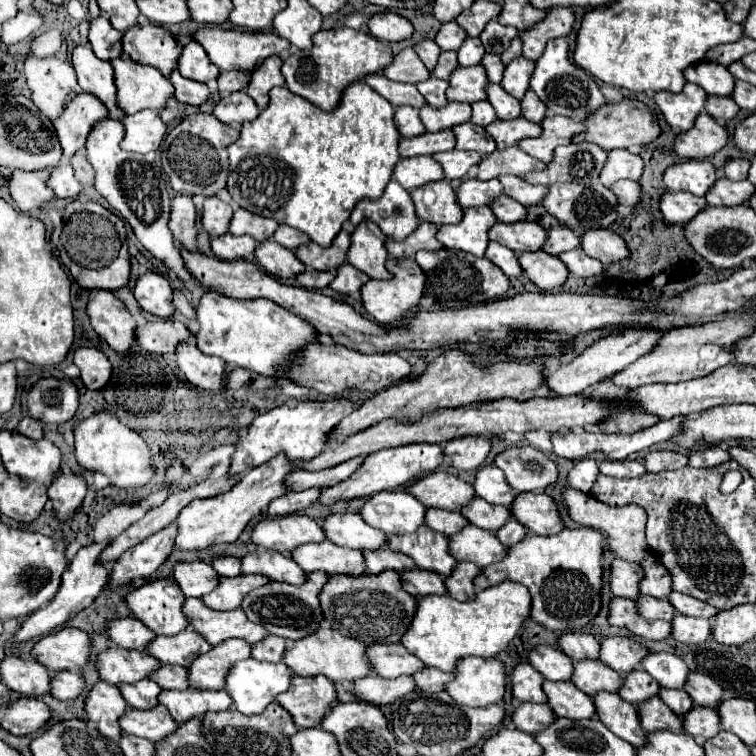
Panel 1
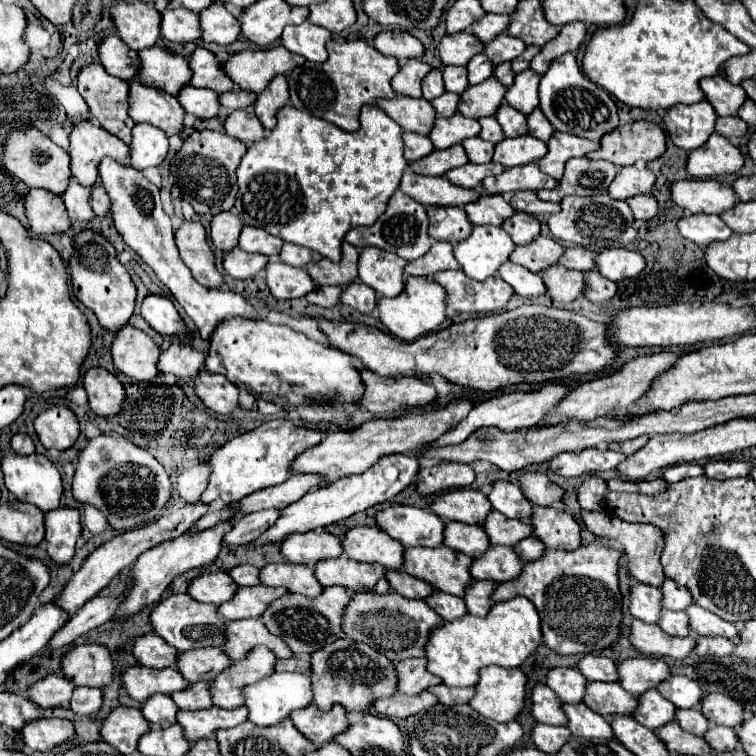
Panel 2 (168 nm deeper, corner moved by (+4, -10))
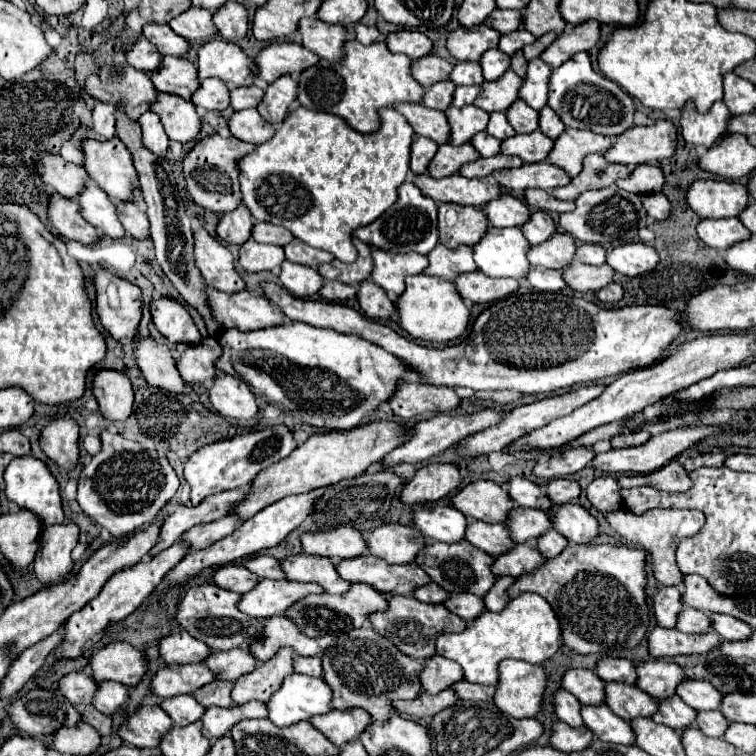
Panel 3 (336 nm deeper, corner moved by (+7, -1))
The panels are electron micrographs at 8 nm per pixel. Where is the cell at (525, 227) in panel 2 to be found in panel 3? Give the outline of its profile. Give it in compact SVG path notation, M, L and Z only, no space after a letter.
M538 210L538 212L532 214L530 222L526 226L522 226L522 232L526 234L528 242L532 246L536 246L536 244L546 242L552 234L556 234L556 224L554 224L554 220L552 220L552 216L548 212Z

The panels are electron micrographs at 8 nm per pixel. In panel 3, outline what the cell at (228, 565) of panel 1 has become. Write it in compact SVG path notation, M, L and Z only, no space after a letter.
M256 556L248 562L244 562L244 566L248 570L252 570L254 574L258 574L260 578L274 578L274 580L286 580L286 574L282 570L280 560L276 560L274 556Z

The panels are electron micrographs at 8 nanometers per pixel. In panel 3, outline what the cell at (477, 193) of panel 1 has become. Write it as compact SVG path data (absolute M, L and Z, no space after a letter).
M502 194L498 202L490 202L490 206L484 206L484 212L490 218L490 224L496 228L524 226L530 220L530 208L510 194Z

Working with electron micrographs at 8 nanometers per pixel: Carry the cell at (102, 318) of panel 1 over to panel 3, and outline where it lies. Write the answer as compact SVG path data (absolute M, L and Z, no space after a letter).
M140 338L136 348L136 362L150 386L182 396L192 392L192 388L180 378L176 358L166 344L158 344L152 338Z

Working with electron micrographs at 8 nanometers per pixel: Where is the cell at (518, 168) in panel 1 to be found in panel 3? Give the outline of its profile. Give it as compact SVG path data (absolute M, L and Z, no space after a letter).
M540 162L540 164L524 164L520 168L510 170L498 170L492 174L502 182L504 188L522 192L526 188L542 188L546 192L552 192L558 186L566 186L572 182L572 178L552 162Z

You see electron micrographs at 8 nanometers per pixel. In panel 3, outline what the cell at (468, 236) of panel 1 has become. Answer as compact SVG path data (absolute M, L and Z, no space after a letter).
M490 228L490 234L486 234L486 238L482 238L482 242L478 242L478 246L474 246L474 260L478 264L478 268L492 278L526 278L530 272L530 262L526 258L530 250L530 242L524 238L520 228Z

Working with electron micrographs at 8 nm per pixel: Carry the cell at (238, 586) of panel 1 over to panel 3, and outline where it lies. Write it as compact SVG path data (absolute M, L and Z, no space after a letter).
M262 580L254 590L242 596L242 612L258 618L282 616L292 604L308 594L322 594L318 584L304 584L294 580Z

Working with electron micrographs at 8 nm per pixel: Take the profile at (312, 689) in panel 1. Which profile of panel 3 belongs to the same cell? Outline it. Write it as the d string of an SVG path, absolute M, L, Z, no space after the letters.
M330 710L330 714L322 714L318 718L310 720L330 742L334 742L338 748L344 744L356 740L372 722L372 716L364 710Z

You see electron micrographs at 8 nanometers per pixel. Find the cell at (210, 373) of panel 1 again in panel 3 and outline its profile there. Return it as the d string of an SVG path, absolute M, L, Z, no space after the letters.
M230 374L216 376L210 388L210 402L228 420L252 420L258 416L256 396L248 384Z

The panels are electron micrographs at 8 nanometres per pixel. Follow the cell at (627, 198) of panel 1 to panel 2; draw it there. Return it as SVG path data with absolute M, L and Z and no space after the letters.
M635 195L627 199L627 205L631 207L635 219L651 219L657 215L657 201L653 195Z

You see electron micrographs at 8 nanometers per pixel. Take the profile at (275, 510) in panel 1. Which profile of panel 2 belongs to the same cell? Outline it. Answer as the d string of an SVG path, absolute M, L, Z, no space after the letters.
M277 509L255 511L255 513L249 513L249 515L243 515L241 519L235 521L233 529L225 535L223 543L225 545L245 545L245 543L251 543L261 533L265 533L277 519L279 519L279 511Z

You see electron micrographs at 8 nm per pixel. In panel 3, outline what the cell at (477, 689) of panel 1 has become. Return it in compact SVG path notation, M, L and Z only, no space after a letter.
M506 660L500 666L494 704L514 718L534 718L544 702L548 676L542 666Z

